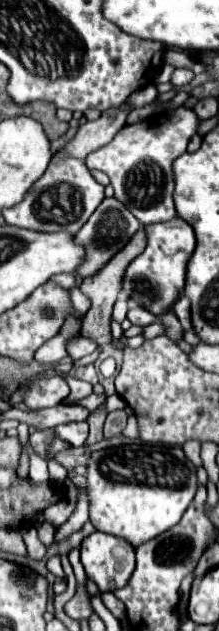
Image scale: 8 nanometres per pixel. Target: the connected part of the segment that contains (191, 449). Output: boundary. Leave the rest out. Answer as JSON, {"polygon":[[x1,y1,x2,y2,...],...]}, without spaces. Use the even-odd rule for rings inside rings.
{"polygon":[[187,441,187,443,183,443,183,451,185,451,187,459,189,459,195,467,199,467,199,465,201,465,199,447,201,447,201,443,199,443,199,441]]}

